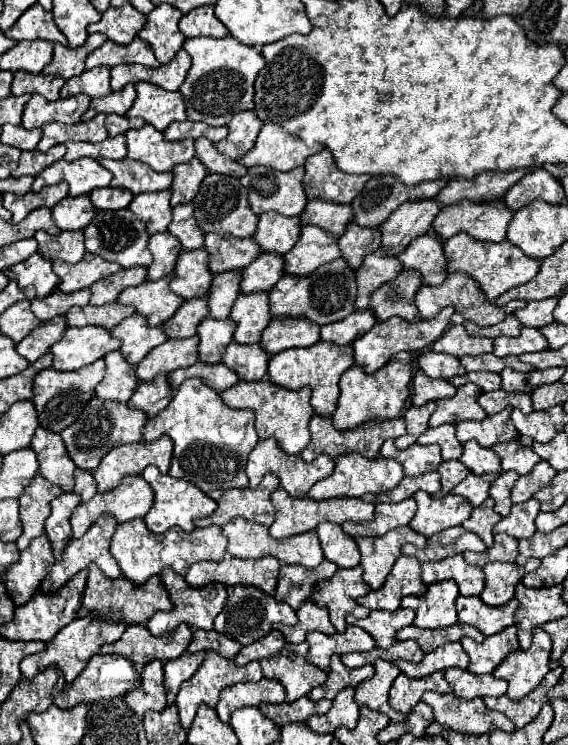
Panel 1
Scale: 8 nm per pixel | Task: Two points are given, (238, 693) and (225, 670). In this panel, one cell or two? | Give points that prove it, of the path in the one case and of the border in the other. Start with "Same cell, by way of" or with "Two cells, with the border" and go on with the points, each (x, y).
Two cells, with the border (214, 708), (217, 705), (220, 693), (225, 688), (228, 688), (229, 686), (238, 683), (258, 682), (259, 680), (261, 680), (261, 678), (264, 677)

